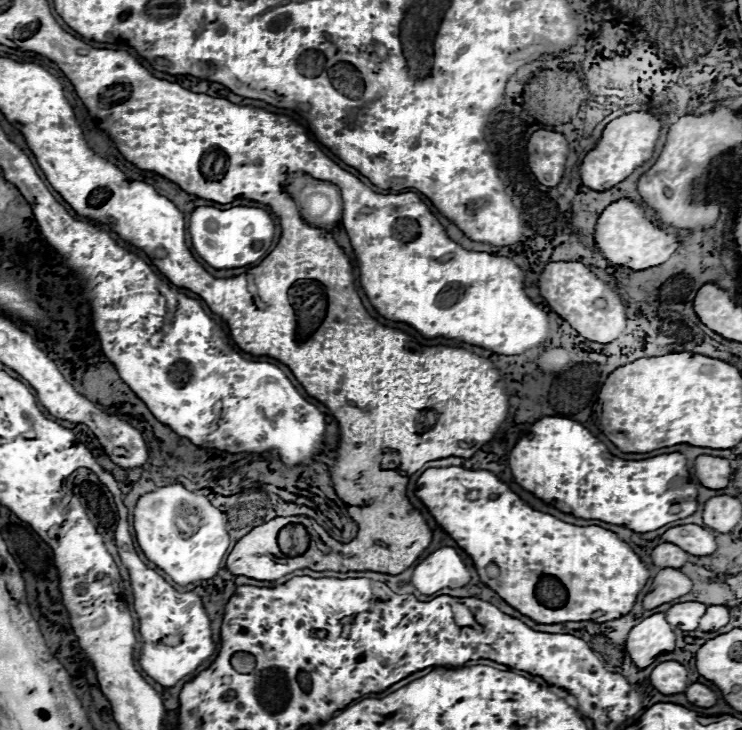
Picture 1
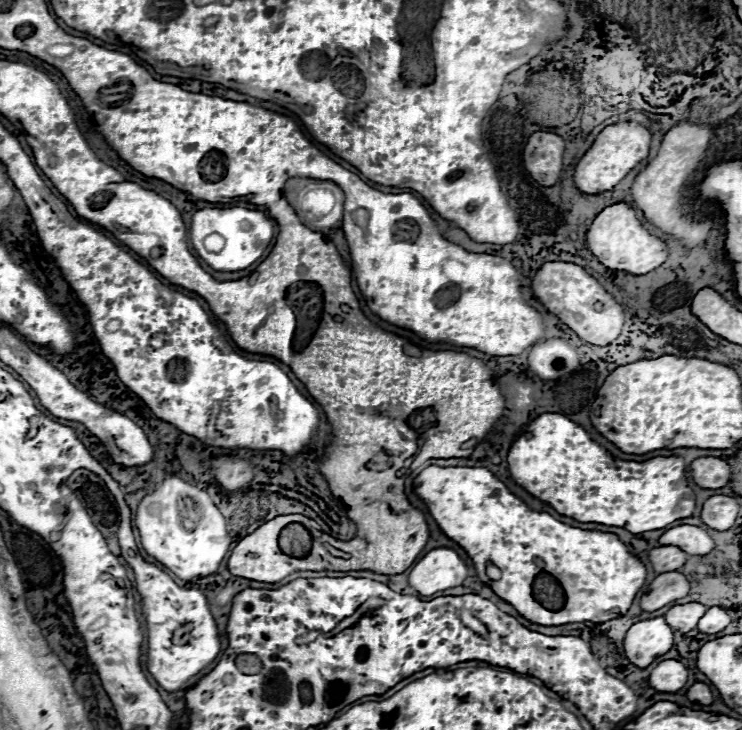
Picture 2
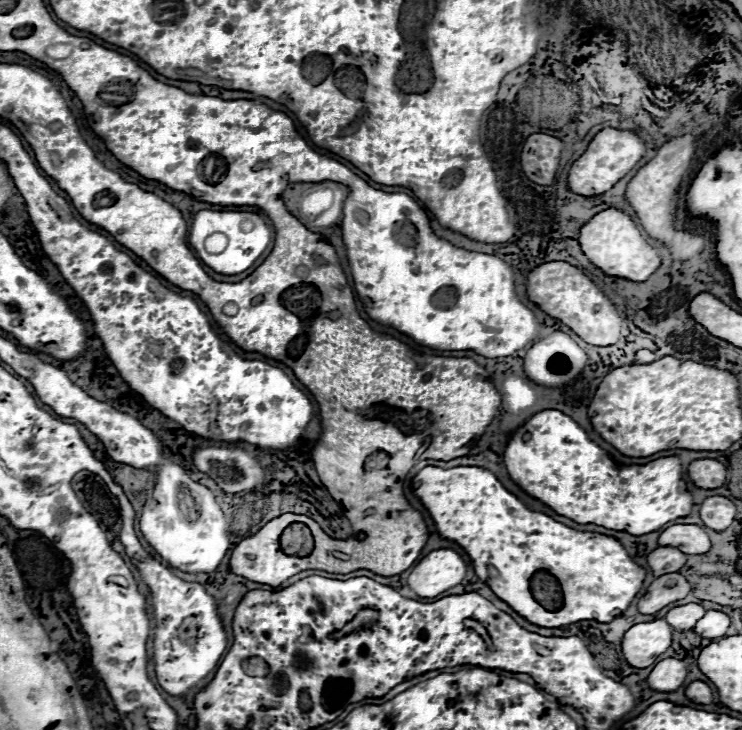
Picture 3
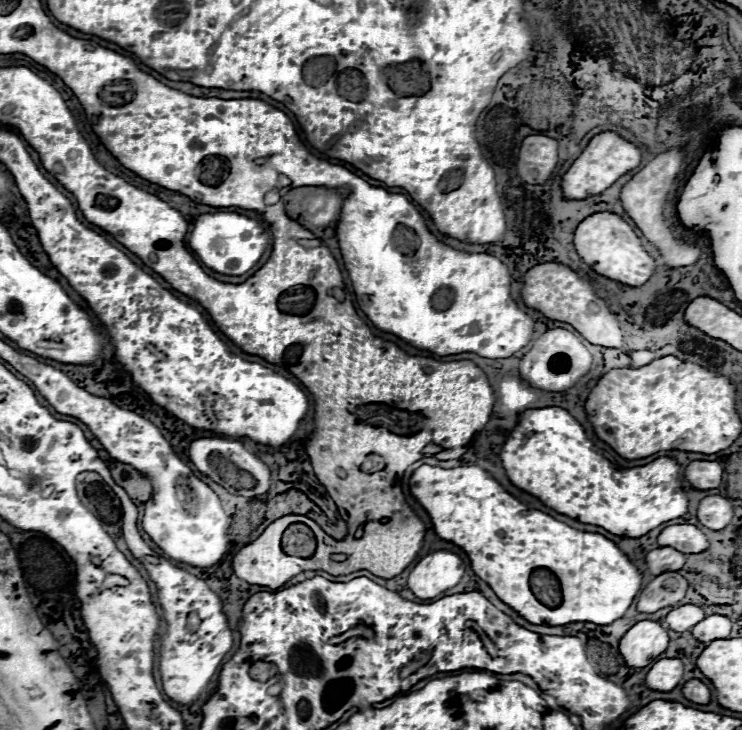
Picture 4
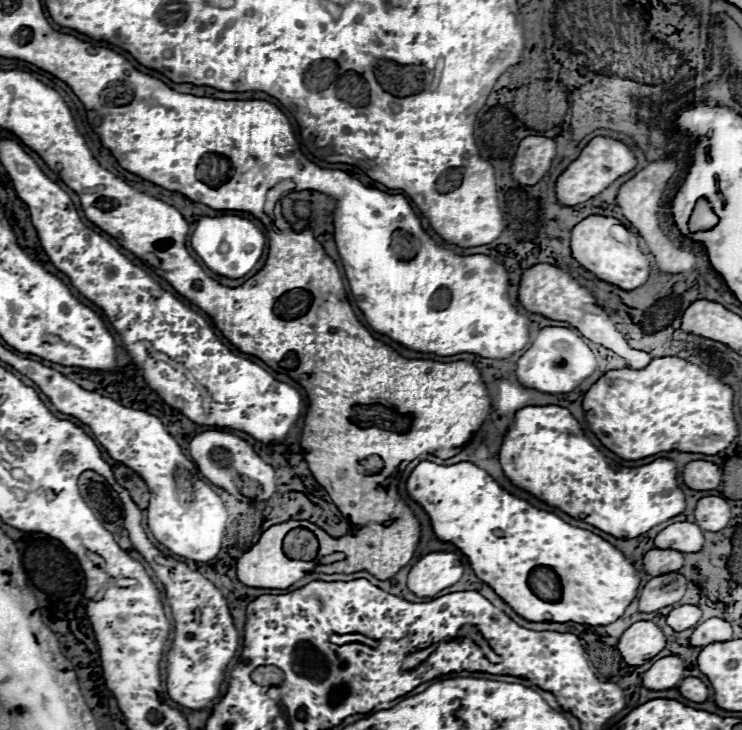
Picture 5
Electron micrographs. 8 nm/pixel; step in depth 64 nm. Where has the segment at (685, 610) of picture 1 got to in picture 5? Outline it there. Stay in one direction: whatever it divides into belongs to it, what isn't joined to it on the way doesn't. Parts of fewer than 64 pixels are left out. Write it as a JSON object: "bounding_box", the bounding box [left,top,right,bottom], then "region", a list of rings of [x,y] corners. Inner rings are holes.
{"bounding_box":[666,604,702,630],"region":[[[684,604],[684,606],[678,606],[674,608],[668,616],[666,616],[666,622],[672,630],[686,630],[686,628],[692,628],[698,624],[698,620],[702,618],[702,610],[698,606],[692,606],[692,604]]]}

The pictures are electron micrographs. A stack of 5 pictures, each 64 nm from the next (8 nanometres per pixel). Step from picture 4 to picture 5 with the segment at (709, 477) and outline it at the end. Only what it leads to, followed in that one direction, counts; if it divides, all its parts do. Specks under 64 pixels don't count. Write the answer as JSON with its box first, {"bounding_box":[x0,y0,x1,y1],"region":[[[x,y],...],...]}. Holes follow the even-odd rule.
{"bounding_box":[682,460,722,490],"region":[[[692,460],[684,466],[682,478],[692,490],[714,490],[722,482],[720,468],[712,462]]]}

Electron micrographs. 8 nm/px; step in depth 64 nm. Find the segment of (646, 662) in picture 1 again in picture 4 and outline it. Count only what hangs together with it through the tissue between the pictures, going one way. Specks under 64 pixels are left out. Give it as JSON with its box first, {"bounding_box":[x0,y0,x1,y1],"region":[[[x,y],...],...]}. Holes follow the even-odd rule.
{"bounding_box":[620,620,668,668],"region":[[[652,620],[636,622],[620,640],[620,654],[632,668],[648,666],[668,648],[666,628]]]}

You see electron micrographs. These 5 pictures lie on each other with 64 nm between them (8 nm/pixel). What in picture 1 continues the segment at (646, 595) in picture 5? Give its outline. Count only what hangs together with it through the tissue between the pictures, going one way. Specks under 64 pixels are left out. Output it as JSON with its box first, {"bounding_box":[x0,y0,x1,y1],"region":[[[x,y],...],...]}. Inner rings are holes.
{"bounding_box":[642,568,692,610],"region":[[[664,568],[652,582],[652,592],[648,592],[642,600],[646,610],[654,610],[666,602],[672,602],[692,590],[692,580],[684,576],[680,570]]]}

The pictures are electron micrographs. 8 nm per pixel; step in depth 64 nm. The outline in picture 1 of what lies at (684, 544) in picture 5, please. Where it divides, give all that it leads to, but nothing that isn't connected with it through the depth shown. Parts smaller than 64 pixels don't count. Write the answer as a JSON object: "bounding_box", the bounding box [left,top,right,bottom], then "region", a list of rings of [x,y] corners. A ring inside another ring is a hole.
{"bounding_box":[660,524,716,556],"region":[[[696,524],[670,528],[662,534],[660,540],[676,544],[694,556],[708,556],[716,550],[716,538],[706,528],[696,526]]]}

